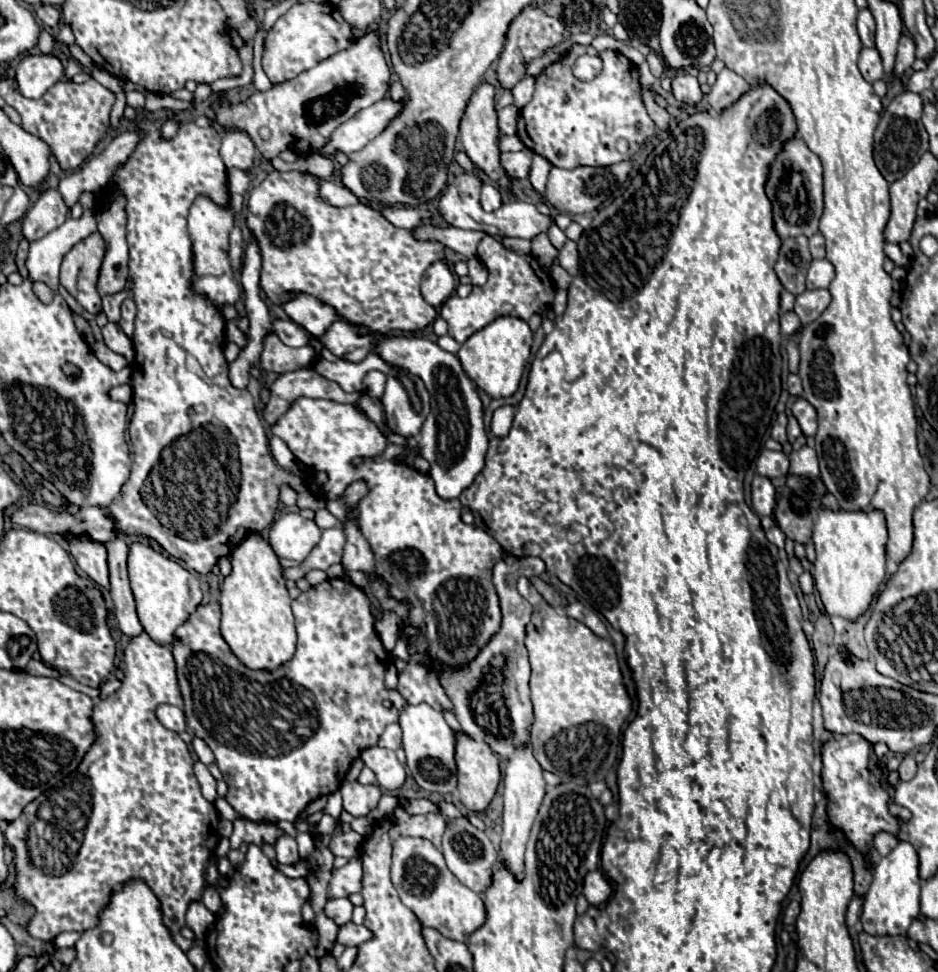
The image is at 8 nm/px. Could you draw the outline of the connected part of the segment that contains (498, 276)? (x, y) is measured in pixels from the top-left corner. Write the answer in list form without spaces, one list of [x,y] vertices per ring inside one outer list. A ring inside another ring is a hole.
[[[489,235],[483,237],[483,241],[479,243],[477,257],[487,267],[487,273],[489,273],[487,283],[481,287],[473,287],[473,291],[465,299],[451,295],[441,307],[441,317],[447,321],[449,335],[457,343],[465,343],[469,339],[469,335],[483,329],[497,317],[513,315],[513,317],[527,321],[535,313],[545,315],[545,311],[553,305],[555,287],[553,287],[549,273],[537,263],[535,257],[517,255],[517,261],[513,261],[513,255],[515,255],[513,251],[507,251],[497,239],[493,239]]]

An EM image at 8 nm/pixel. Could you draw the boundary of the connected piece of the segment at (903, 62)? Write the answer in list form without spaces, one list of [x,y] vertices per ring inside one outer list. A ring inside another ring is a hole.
[[[901,35],[901,39],[899,39],[899,49],[897,49],[895,75],[901,75],[905,69],[909,69],[913,61],[915,61],[915,41],[913,41],[913,37]]]

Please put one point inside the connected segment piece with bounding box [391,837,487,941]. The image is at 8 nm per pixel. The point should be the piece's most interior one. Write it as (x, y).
(425, 885)

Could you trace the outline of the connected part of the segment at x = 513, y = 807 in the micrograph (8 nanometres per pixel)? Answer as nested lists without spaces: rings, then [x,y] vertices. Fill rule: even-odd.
[[[531,745],[515,749],[515,755],[511,755],[505,771],[505,809],[503,809],[503,831],[501,831],[501,841],[499,841],[499,863],[505,867],[517,881],[523,879],[523,855],[525,855],[525,845],[529,839],[531,825],[537,817],[537,811],[541,807],[541,801],[545,797],[545,779],[539,763],[535,761],[531,753]]]

